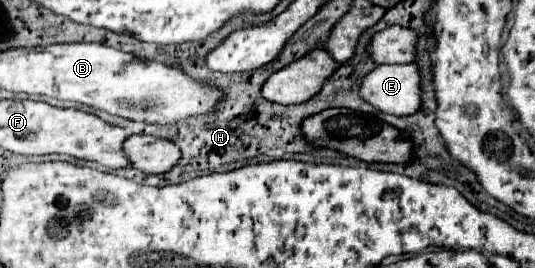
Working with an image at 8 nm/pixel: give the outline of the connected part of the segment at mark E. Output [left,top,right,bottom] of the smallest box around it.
[359,63,423,115]

